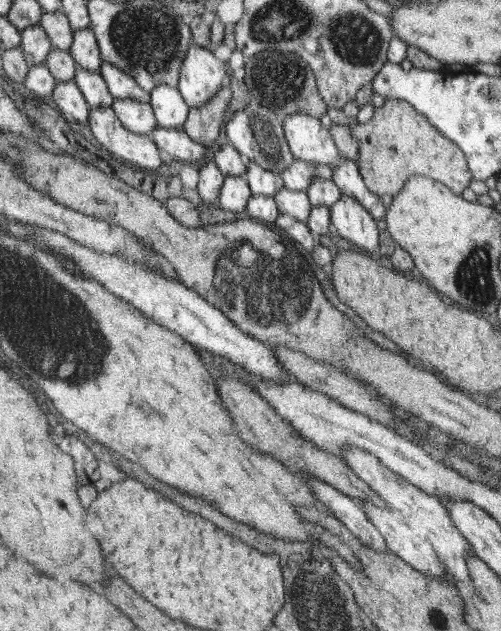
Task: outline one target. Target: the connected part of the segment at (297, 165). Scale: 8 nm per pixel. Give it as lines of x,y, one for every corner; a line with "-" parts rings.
295,159
281,174
283,186
290,190
306,191
314,177
331,179
333,169
330,165

